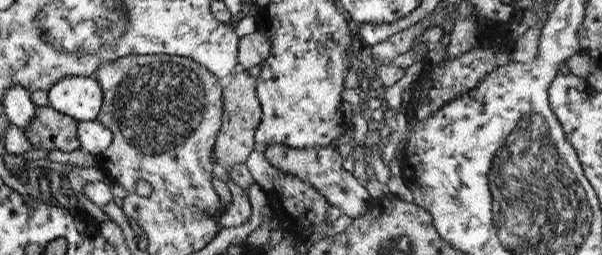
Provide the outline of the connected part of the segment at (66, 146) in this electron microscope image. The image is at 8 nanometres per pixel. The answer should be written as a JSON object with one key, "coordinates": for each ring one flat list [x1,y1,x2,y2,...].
{"coordinates":[[36,105,34,116,23,133,36,149,75,151,80,147,76,138,77,122,49,105]]}

